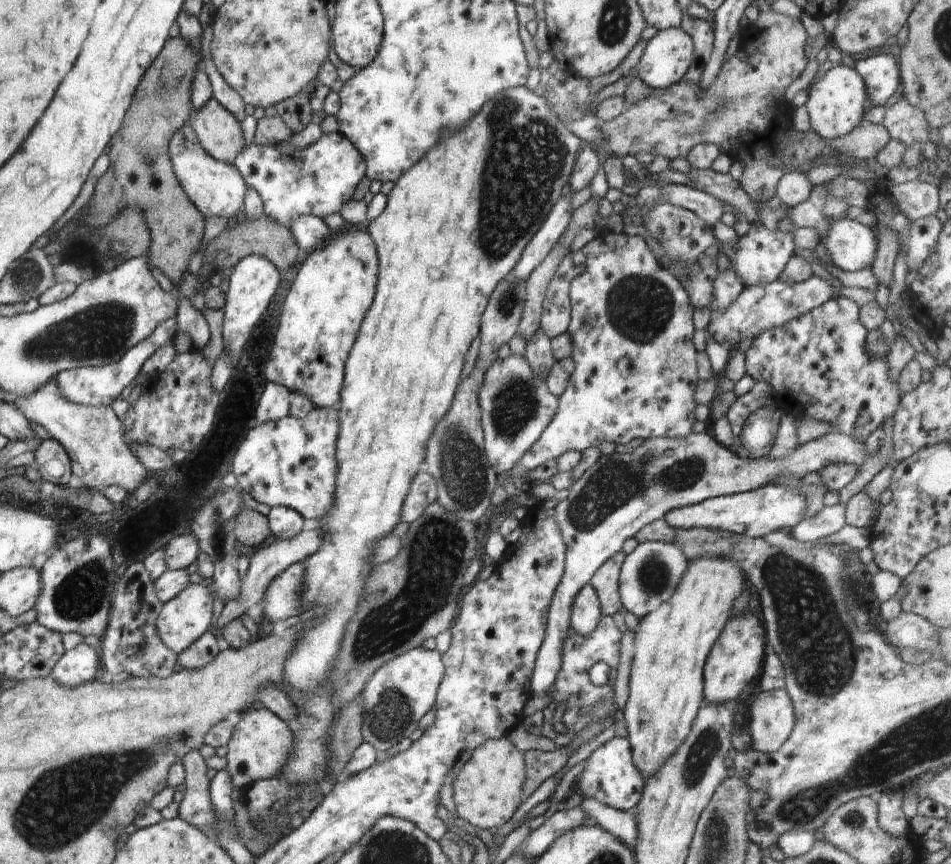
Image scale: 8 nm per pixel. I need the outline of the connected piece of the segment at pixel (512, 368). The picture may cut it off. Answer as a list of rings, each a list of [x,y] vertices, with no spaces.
[[[510,355],[504,360],[496,359],[487,369],[478,400],[487,461],[498,476],[514,468],[540,438],[556,414],[558,399],[548,391],[546,380],[534,374],[525,356]]]

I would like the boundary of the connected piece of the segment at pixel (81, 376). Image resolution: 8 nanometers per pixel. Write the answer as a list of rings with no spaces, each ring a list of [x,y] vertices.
[[[175,316],[158,325],[151,336],[145,341],[134,345],[128,353],[118,362],[107,364],[101,367],[82,367],[71,369],[70,371],[57,374],[55,381],[61,395],[71,403],[86,405],[89,407],[99,407],[100,405],[110,407],[112,401],[120,396],[122,390],[126,388],[138,376],[144,366],[144,362],[150,358],[151,354],[168,340],[173,340],[178,334]]]

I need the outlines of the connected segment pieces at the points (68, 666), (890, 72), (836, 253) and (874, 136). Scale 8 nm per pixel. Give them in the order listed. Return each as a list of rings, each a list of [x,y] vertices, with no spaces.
[[[83,641],[75,648],[64,651],[54,665],[52,676],[64,686],[77,687],[94,680],[96,670],[98,670],[96,648],[90,648],[90,645]]]
[[[874,54],[855,62],[854,69],[863,78],[867,96],[873,106],[882,110],[888,98],[898,90],[901,78],[899,64],[891,54]]]
[[[842,217],[831,220],[831,227],[820,236],[820,242],[824,244],[831,263],[854,272],[871,268],[877,251],[876,238],[872,227]]]
[[[863,118],[852,132],[829,142],[834,151],[842,150],[848,157],[866,161],[868,158],[876,158],[890,139],[891,136],[882,123],[873,124]]]

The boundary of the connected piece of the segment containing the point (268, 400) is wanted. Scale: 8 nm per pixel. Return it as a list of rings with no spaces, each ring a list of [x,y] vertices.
[[[268,383],[259,400],[256,423],[277,421],[288,416],[291,396],[285,386]]]

